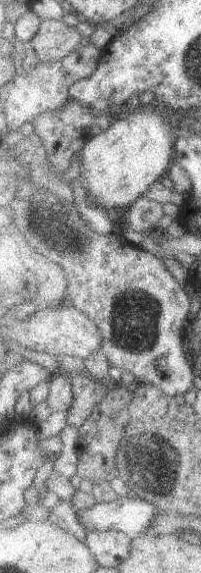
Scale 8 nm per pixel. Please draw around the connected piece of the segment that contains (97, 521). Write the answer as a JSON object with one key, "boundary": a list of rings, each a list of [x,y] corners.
{"boundary":[[[118,497],[109,503],[97,503],[89,509],[79,509],[78,514],[87,530],[124,530],[132,536],[142,536],[150,525],[153,526],[158,509],[146,499]]]}

